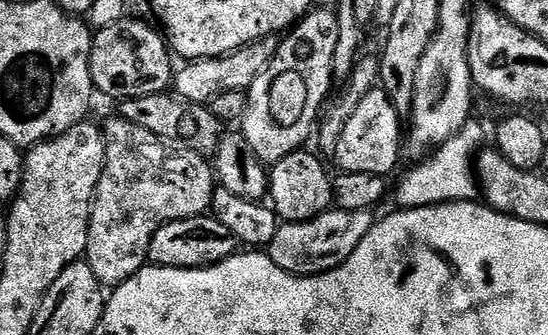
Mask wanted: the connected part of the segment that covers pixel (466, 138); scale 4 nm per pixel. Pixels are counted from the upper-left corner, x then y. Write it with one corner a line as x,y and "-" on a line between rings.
470,119
455,136
434,152
437,154
430,161
425,161
402,175
401,182
393,193
394,206
418,209
423,205
436,205
443,201
467,201
476,198
479,185
475,180
475,154
482,148
481,140
484,137
484,127
477,119

